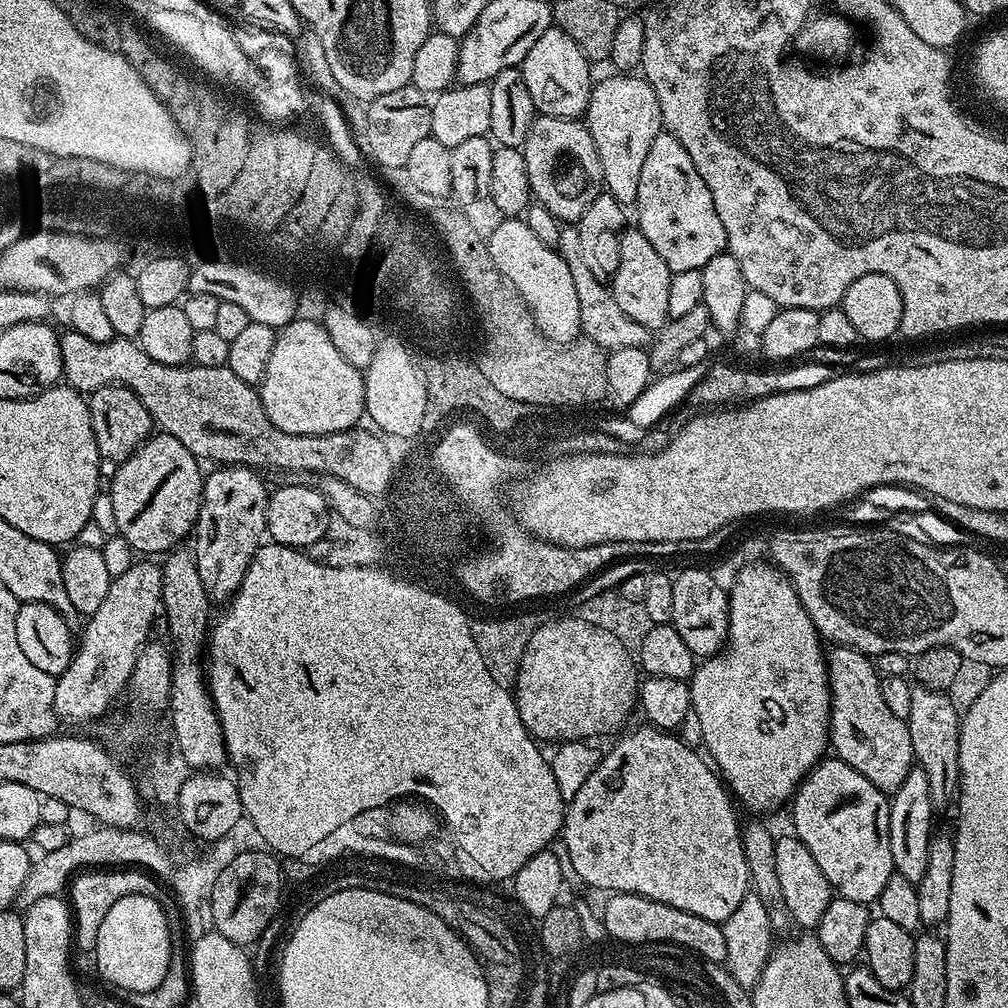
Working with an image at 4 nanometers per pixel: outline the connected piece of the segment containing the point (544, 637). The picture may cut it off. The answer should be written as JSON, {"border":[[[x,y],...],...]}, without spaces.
{"border":[[[560,620],[560,624],[548,624],[544,632],[536,632],[536,640],[528,644],[528,656],[524,656],[524,668],[520,668],[520,712],[524,712],[532,732],[540,732],[540,736],[568,736],[571,740],[580,740],[580,732],[584,732],[595,738],[622,727],[637,704],[638,685],[632,680],[632,664],[628,664],[624,648],[608,632],[588,628],[580,620]]]}

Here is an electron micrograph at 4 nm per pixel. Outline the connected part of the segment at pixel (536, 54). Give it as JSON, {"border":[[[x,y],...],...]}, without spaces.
{"border":[[[558,27],[548,28],[546,34],[542,34],[542,38],[534,42],[534,46],[530,46],[530,54],[526,54],[522,65],[526,86],[530,89],[530,98],[534,98],[537,113],[542,116],[583,117],[588,111],[588,99],[594,87],[592,72],[588,68],[591,68],[590,61],[582,54],[582,50],[578,50],[574,38],[570,38],[570,34]]]}

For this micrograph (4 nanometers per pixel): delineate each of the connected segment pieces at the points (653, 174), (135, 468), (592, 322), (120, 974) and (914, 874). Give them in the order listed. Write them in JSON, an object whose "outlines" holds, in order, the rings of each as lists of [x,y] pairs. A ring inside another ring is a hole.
{"outlines":[[[[667,130],[654,138],[646,162],[642,162],[634,211],[640,232],[646,234],[650,246],[658,250],[662,262],[666,262],[672,273],[700,270],[710,258],[722,254],[728,247],[726,230],[722,230],[718,210],[714,210],[714,198],[710,198],[710,190],[706,190],[702,174],[694,170],[694,162],[690,162],[690,154],[686,154],[682,142]]],[[[153,434],[130,458],[119,461],[117,468],[120,469],[112,476],[110,492],[116,532],[129,543],[133,553],[167,554],[193,535],[204,493],[204,476],[200,472],[201,461],[178,438]]],[[[573,225],[561,227],[556,249],[566,262],[566,266],[569,267],[570,278],[573,279],[574,290],[577,291],[581,333],[600,348],[609,351],[625,349],[629,346],[645,347],[650,340],[650,330],[639,326],[633,319],[627,318],[626,314],[619,309],[618,304],[614,302],[607,285],[591,273],[590,266],[587,265],[583,255],[583,245],[579,242],[578,232]]],[[[120,896],[118,902],[106,910],[106,918],[102,918],[94,956],[105,985],[113,984],[108,986],[121,988],[125,994],[154,990],[154,986],[166,978],[172,957],[170,930],[159,900],[149,896]]],[[[914,766],[902,786],[891,793],[888,802],[888,833],[890,834],[890,858],[895,872],[902,878],[910,878],[916,884],[926,874],[926,861],[930,858],[930,842],[934,835],[932,829],[932,799],[930,798],[930,782],[926,778],[926,770]]]]}

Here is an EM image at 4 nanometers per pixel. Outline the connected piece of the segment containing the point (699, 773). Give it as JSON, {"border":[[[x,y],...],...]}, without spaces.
{"border":[[[651,726],[643,727],[634,729],[629,736],[622,737],[609,752],[605,751],[601,755],[600,764],[586,779],[585,785],[578,790],[572,800],[567,801],[562,838],[570,854],[571,871],[576,872],[582,883],[589,884],[592,888],[601,888],[604,894],[638,894],[654,902],[666,902],[666,906],[678,906],[678,910],[686,910],[686,914],[698,914],[698,918],[720,924],[726,918],[730,918],[734,910],[738,910],[738,902],[742,902],[742,898],[750,890],[746,854],[742,846],[742,824],[741,821],[736,821],[736,812],[732,809],[733,797],[723,779],[714,771],[713,765],[699,751],[696,753],[690,745],[683,744],[671,731]]]}

